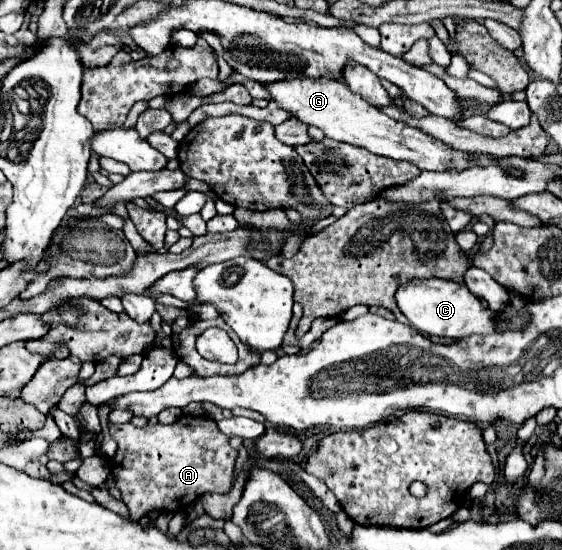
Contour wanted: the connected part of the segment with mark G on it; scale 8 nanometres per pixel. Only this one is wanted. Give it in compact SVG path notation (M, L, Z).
M293 78L287 82L273 82L267 84L267 90L271 92L271 98L287 112L291 112L301 122L315 126L323 130L323 134L331 140L345 142L357 148L365 148L375 156L385 156L391 160L411 162L419 170L433 170L433 172L445 172L445 170L465 170L473 166L473 158L465 152L459 152L451 148L449 144L443 144L441 140L433 138L431 134L425 134L419 128L413 128L401 120L395 120L381 112L379 108L373 108L371 104L365 104L359 96L353 96L349 88L343 82L333 80L305 80L305 78Z

